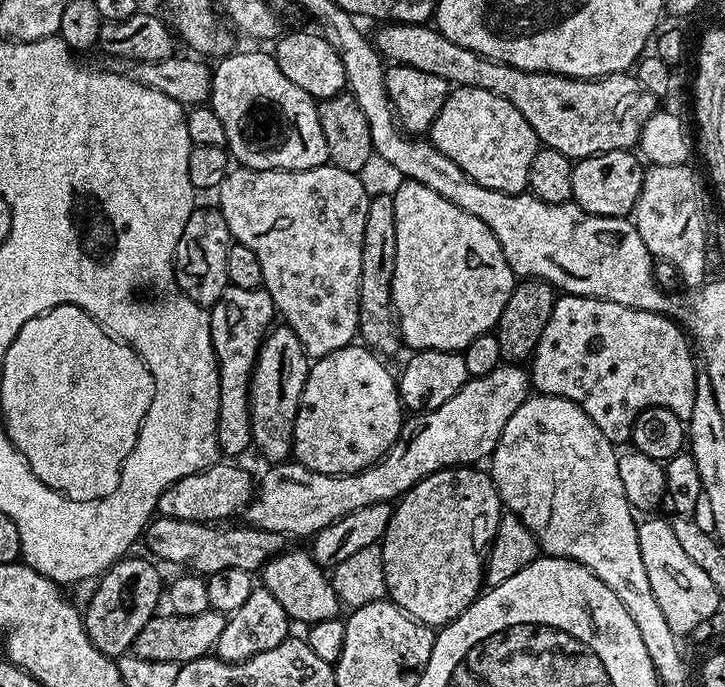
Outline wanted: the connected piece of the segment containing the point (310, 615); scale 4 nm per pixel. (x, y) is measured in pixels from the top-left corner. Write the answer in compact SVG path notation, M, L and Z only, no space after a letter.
M311 551L281 552L273 560L264 563L263 576L262 587L274 594L274 598L278 598L278 603L282 605L282 610L286 610L289 621L296 623L297 620L298 623L304 624L303 626L311 626L318 622L326 622L326 618L341 615L342 603L336 596L329 573L314 562Z

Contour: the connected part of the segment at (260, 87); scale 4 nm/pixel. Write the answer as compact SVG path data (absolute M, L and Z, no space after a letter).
M233 50L217 59L212 68L212 95L210 106L226 130L227 151L236 156L241 165L254 170L279 170L301 172L329 163L326 150L326 134L322 134L322 122L318 122L317 101L302 86L294 86L282 70L278 70L275 55L264 52L239 52Z

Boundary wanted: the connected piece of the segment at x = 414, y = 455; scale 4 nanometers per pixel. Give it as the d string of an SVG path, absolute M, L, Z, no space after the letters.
M504 362L499 368L490 370L490 374L469 378L466 386L462 386L462 390L458 394L454 394L454 398L450 398L450 402L438 406L438 410L409 415L401 423L400 433L392 443L392 449L379 464L373 464L371 468L364 468L349 476L331 476L330 474L318 474L299 462L273 463L269 467L272 469L261 480L259 477L254 499L246 509L247 523L262 530L283 532L288 538L292 538L292 536L311 538L326 526L330 526L330 522L334 522L354 510L362 510L362 506L395 501L410 491L422 478L439 472L441 468L479 465L481 463L479 460L487 461L491 457L502 430L506 430L506 422L510 422L510 414L514 414L514 410L518 410L518 406L522 406L522 402L528 399L529 395L529 373L519 364Z

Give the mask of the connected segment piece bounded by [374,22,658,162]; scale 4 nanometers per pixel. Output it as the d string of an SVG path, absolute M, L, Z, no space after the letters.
M384 22L374 35L377 52L392 64L409 64L414 70L438 74L457 88L490 90L498 98L506 98L530 122L541 145L558 150L575 162L587 156L610 150L627 152L640 143L642 126L658 110L658 98L638 82L635 75L615 72L594 80L579 80L553 72L527 72L509 64L474 54L466 46L450 42L435 26L423 24L393 24Z

